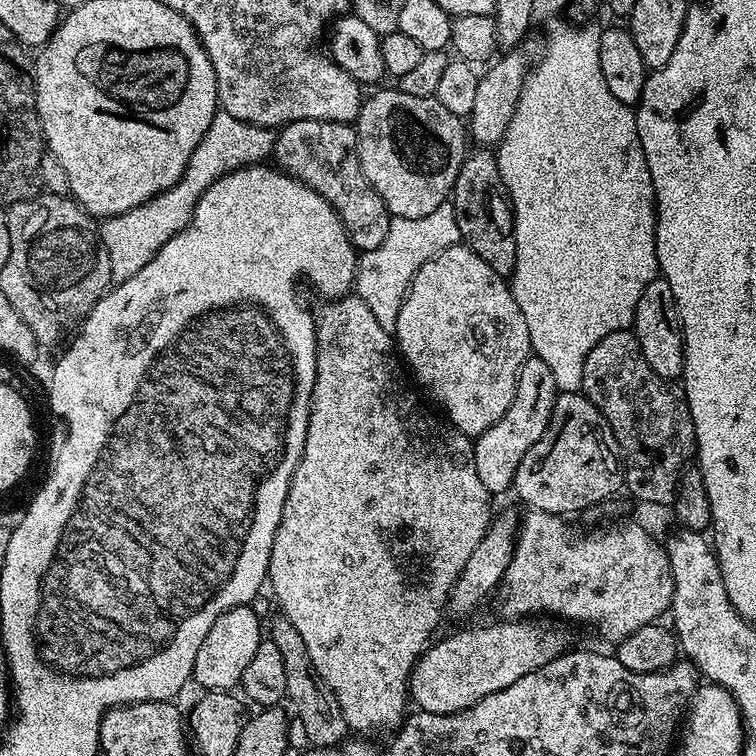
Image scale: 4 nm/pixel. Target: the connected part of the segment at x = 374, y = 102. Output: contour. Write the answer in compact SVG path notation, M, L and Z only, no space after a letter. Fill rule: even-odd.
M381 87L372 97L365 99L354 121L358 154L362 174L374 186L392 216L402 218L426 218L433 210L438 210L451 197L459 168L463 166L466 155L466 124L461 117L450 114L435 96L414 98L414 94L402 94L399 87Z

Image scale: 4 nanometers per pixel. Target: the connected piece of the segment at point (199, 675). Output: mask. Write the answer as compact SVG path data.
M229 606L212 621L202 638L202 646L196 651L194 666L190 670L193 681L197 680L204 690L232 690L237 687L246 674L246 666L258 651L262 639L260 620L256 617L255 607Z

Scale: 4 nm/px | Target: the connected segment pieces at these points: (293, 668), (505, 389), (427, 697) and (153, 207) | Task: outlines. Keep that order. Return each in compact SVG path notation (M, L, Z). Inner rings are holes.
M280 614L272 624L270 638L274 646L278 646L278 650L282 653L282 662L286 665L287 699L292 700L293 706L296 707L294 716L301 719L303 725L306 726L311 747L337 747L349 735L350 729L346 718L342 718L342 706L338 706L338 698L313 669L310 662L310 650L306 650L306 642L302 642L302 634L298 634L298 630L294 630L292 623Z
M463 242L450 246L442 254L430 258L430 262L426 262L426 266L422 266L422 270L418 270L418 274L412 283L412 290L402 302L402 310L398 314L394 340L398 345L399 355L403 357L407 363L408 360L412 363L412 372L420 379L421 386L428 388L430 395L436 396L437 402L440 403L441 409L439 408L439 411L447 417L447 423L457 428L462 435L469 438L481 436L486 430L490 430L490 426L494 426L495 420L498 419L500 415L506 414L508 404L516 397L516 377L520 371L520 367L524 365L526 350L531 349L532 346L530 334L524 331L522 310L516 308L514 294L511 292L509 285L502 282L502 277L492 270L474 250L468 248L468 245Z
M508 618L503 622L505 624L488 624L485 628L468 628L445 640L437 639L425 648L408 677L411 703L416 704L419 711L430 714L461 712L490 694L506 690L506 686L546 666L555 656L564 655L562 629L539 624L541 621L536 618Z
M217 111L202 142L198 142L194 154L190 154L190 162L182 178L170 186L170 190L158 194L134 210L126 210L99 221L100 240L108 251L113 281L134 278L134 274L138 274L138 270L142 270L142 266L146 266L146 262L150 262L150 258L154 258L158 250L170 242L170 238L180 235L180 231L192 220L202 194L206 194L206 190L210 190L218 178L239 168L249 168L251 164L263 164L275 150L276 132L273 129L242 122L234 118L234 114Z

